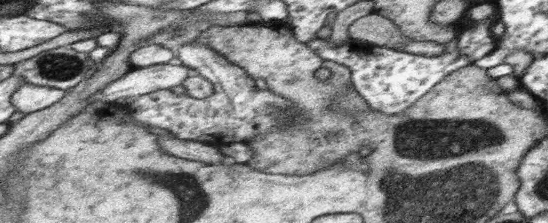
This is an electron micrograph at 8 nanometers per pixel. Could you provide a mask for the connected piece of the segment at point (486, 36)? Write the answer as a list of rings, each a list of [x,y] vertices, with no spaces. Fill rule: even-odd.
[[[484,19],[463,31],[458,36],[460,55],[468,55],[473,61],[482,59],[496,48],[497,38],[493,35],[491,27],[498,21],[496,19]]]

